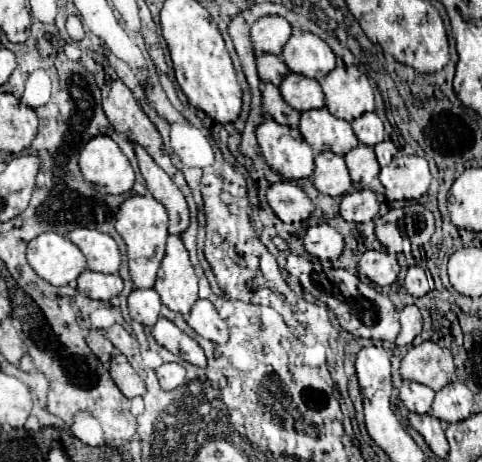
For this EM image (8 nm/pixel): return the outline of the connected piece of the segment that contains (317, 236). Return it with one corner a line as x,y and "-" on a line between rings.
327,223
313,225
303,237
303,245
309,255
319,259
337,259
343,253
343,235

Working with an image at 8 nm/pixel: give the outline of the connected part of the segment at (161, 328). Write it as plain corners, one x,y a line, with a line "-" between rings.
159,317
159,321
155,323
151,335
155,337
155,341
159,345
163,345
171,353
179,355
181,359
185,359
185,361
189,361
189,363
193,363
197,367
205,367
207,365
207,357
205,357
203,349
199,347
199,343
195,339
191,339
189,335
185,335
169,319

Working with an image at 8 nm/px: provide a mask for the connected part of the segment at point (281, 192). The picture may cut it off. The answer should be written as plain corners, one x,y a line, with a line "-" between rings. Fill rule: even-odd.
279,181
271,185
267,191
267,201
283,223
307,221
315,211
309,195
299,185
291,185
289,181

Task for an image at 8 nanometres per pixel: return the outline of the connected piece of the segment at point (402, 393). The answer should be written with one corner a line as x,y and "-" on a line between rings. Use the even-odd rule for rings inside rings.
403,379
403,385
399,389
399,399
409,411
427,413
431,409
433,397
435,397
435,391
431,391
431,387

